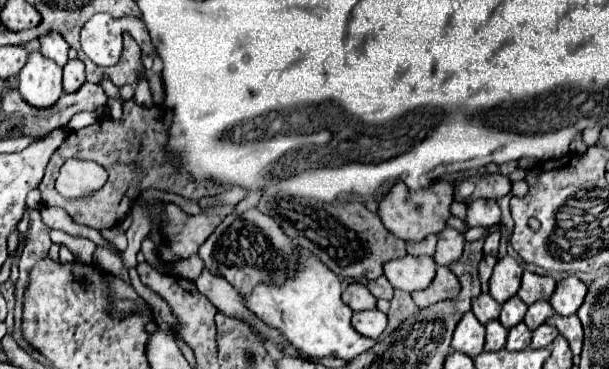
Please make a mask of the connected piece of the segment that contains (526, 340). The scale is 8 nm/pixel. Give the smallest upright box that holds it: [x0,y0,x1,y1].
[506,322,532,350]

